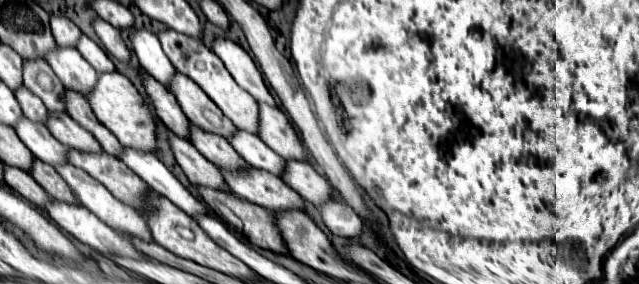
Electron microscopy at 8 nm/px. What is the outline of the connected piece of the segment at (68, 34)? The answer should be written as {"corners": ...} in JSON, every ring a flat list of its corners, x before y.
{"corners":[[50,16,50,28,58,46,76,46,80,38,80,28,66,16]]}

